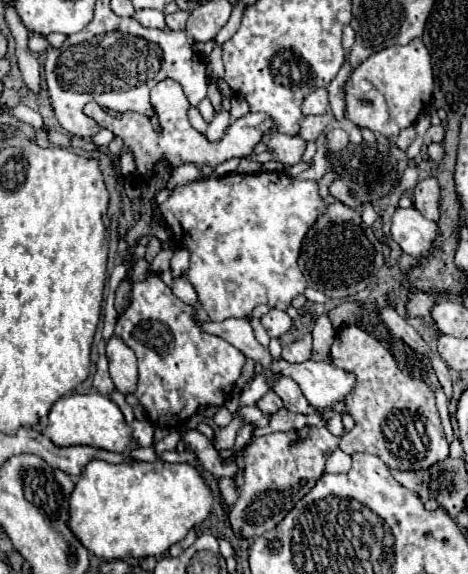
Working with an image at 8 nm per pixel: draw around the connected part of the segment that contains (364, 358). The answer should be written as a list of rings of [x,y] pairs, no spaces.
[[[350,326],[336,334],[330,360],[332,360],[332,366],[348,370],[356,376],[354,390],[342,400],[344,412],[348,412],[356,422],[356,426],[352,430],[348,430],[344,436],[340,436],[338,448],[342,452],[346,452],[346,454],[354,454],[354,452],[374,454],[384,464],[388,464],[390,468],[398,468],[398,470],[424,470],[424,468],[430,468],[432,464],[448,458],[450,448],[448,448],[448,440],[446,440],[446,434],[440,424],[434,390],[430,390],[426,386],[426,382],[414,380],[406,372],[402,372],[398,368],[394,356],[390,354],[390,350],[384,348],[382,342],[378,342],[374,336],[366,334],[364,330]]]

